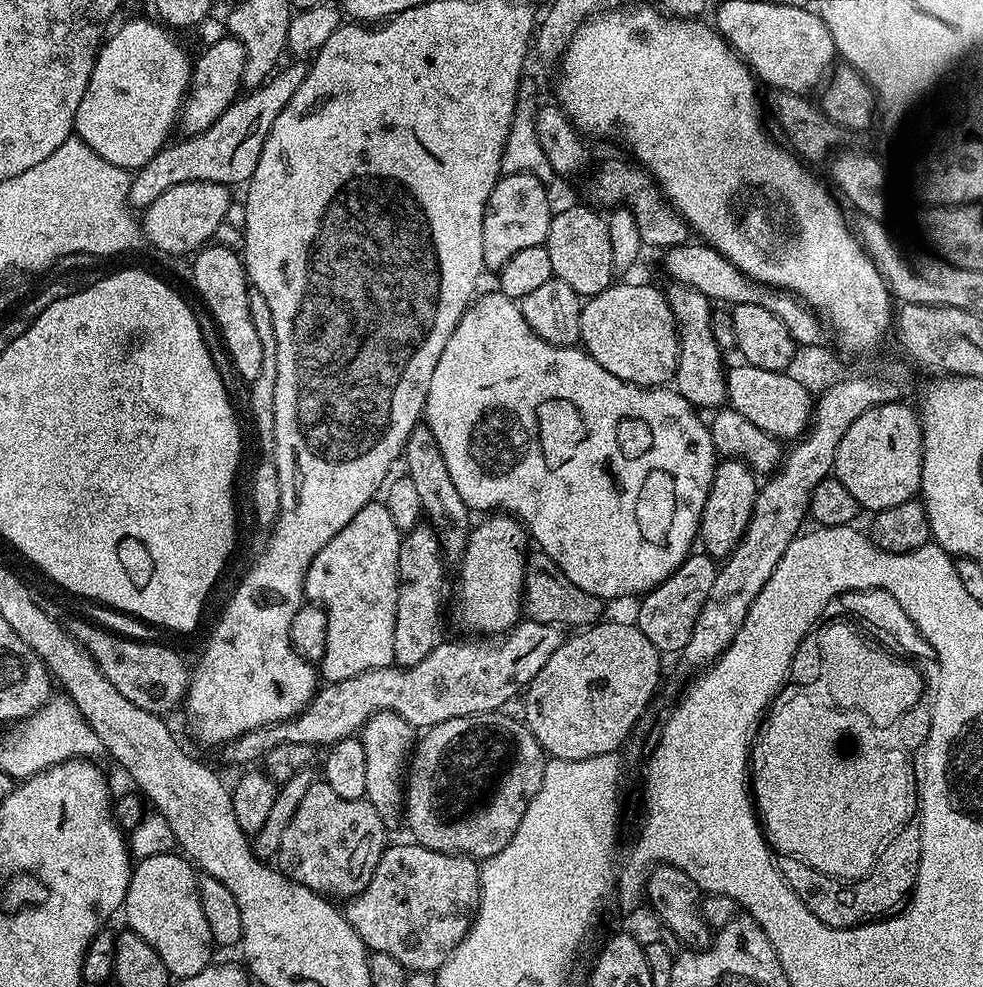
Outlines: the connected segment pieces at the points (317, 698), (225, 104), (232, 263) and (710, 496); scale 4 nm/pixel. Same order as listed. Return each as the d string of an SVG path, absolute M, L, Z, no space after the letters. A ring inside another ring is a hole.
M527 618L521 619L519 623L513 625L511 629L503 633L499 638L470 638L466 644L444 644L445 642L437 643L434 650L430 650L430 654L426 654L426 658L422 658L422 662L418 662L418 666L410 666L409 668L401 668L393 666L391 668L379 668L378 670L366 670L362 674L354 674L354 678L346 678L345 680L333 680L325 683L323 687L317 691L313 696L312 701L307 704L303 710L291 720L284 720L280 724L271 724L268 728L259 728L258 730L250 730L246 734L242 734L236 740L231 741L230 749L232 748L232 760L236 764L248 764L244 766L252 766L255 762L263 761L267 752L274 750L274 746L282 746L282 742L306 742L313 746L331 746L345 740L348 736L356 736L357 733L363 729L363 726L368 719L374 714L379 712L393 712L401 716L406 723L414 730L427 730L438 726L438 722L446 722L450 718L462 718L463 716L473 716L474 714L482 714L483 712L499 712L508 704L512 699L519 697L521 693L527 689L528 684L538 674L538 670L542 670L542 666L546 666L546 662L550 662L550 657L554 655L554 650L558 650L558 646L562 646L566 639L565 633L561 631L555 624L547 624L546 622L534 622Z
M224 35L222 42L214 42L203 49L204 53L200 57L195 57L192 65L192 82L184 102L180 106L180 115L178 117L178 128L181 133L188 136L197 136L204 132L217 118L223 114L231 104L235 104L242 92L242 70L246 64L246 52L244 44L238 42L233 36Z
M209 243L195 253L192 284L216 323L215 331L224 345L237 377L241 381L250 382L258 378L258 373L262 371L262 342L258 339L254 321L250 318L248 273L244 271L244 261L239 251L231 252L216 243Z
M724 458L719 461L706 494L706 506L702 506L699 543L704 543L703 551L713 560L723 561L744 537L750 514L754 510L754 498L758 487L757 473L753 472L743 460Z

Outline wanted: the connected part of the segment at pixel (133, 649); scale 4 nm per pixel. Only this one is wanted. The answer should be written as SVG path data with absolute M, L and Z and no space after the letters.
M84 618L77 621L70 628L73 638L88 651L90 658L94 658L98 670L110 678L122 698L134 702L134 706L142 710L157 714L168 714L164 712L172 712L183 705L184 697L188 695L190 668L184 665L183 658L174 649L167 648L163 642L120 636Z

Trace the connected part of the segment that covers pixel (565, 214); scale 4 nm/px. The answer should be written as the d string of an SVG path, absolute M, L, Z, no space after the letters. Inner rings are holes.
M572 204L561 212L559 209L552 217L546 241L553 277L566 282L566 286L570 286L570 290L577 292L581 298L602 294L602 290L614 283L608 221L595 212L595 207L592 208Z

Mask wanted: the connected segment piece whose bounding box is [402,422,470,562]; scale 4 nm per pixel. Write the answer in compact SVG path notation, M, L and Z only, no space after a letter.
M427 423L417 424L410 438L404 443L402 464L408 467L405 468L406 474L418 490L418 499L422 502L422 513L427 523L436 532L445 561L461 561L467 548L470 531L470 523L468 524L470 509L458 494L458 489L450 478L450 470L446 470L446 458L442 458L442 450L438 450L438 442L434 442L434 434L428 429Z

